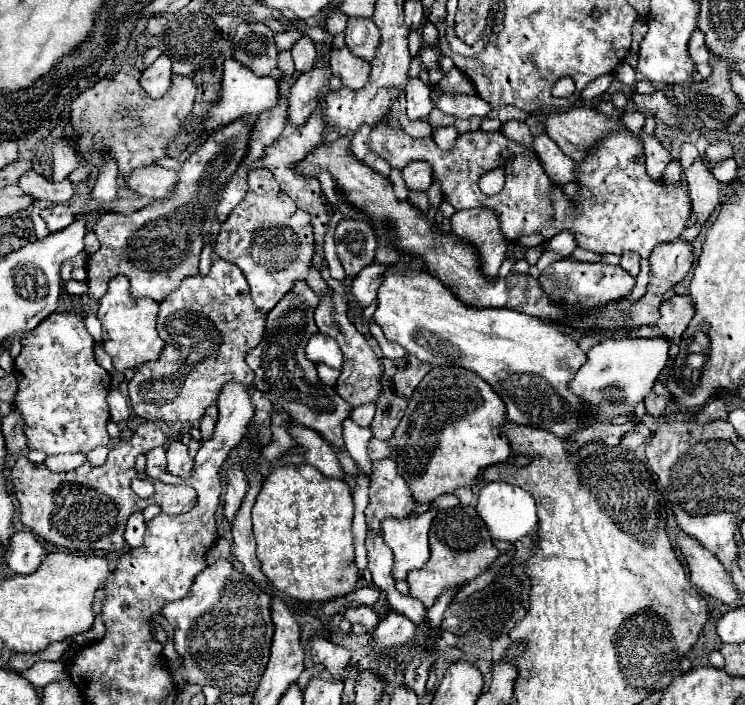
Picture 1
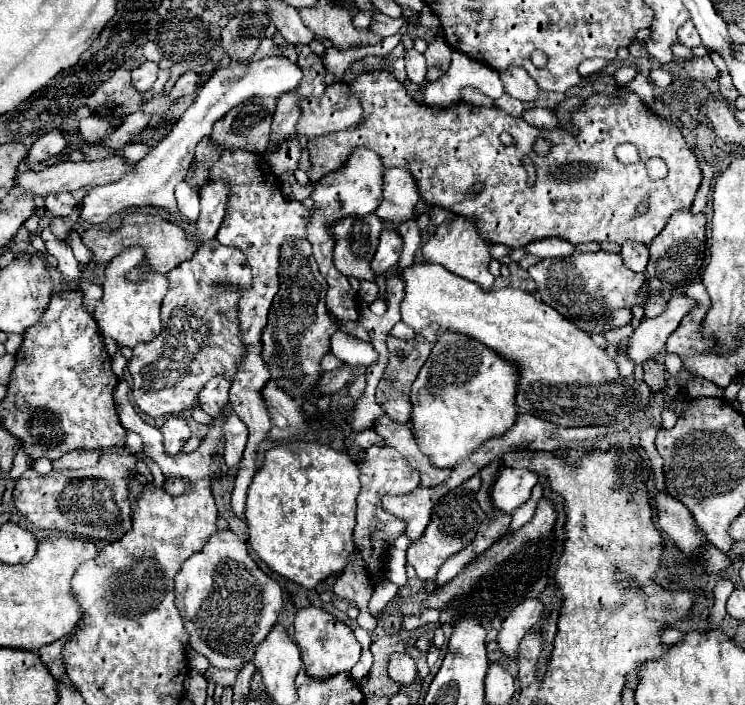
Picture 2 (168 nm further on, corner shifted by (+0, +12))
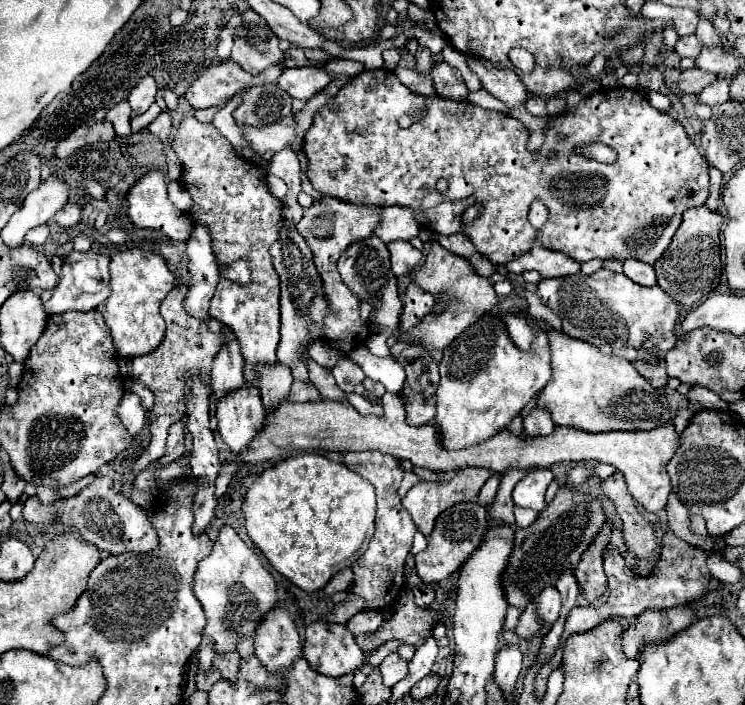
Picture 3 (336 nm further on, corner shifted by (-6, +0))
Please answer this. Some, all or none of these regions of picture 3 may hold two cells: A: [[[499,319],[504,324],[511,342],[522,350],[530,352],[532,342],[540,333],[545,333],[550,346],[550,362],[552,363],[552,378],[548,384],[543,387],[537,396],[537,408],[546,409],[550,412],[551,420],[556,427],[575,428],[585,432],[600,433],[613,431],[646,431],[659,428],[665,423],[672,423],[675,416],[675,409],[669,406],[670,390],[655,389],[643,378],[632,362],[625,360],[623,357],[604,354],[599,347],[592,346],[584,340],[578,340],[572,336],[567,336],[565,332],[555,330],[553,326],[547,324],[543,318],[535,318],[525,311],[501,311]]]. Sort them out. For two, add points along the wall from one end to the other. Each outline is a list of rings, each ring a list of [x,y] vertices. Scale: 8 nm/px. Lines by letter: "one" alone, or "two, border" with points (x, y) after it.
A: one

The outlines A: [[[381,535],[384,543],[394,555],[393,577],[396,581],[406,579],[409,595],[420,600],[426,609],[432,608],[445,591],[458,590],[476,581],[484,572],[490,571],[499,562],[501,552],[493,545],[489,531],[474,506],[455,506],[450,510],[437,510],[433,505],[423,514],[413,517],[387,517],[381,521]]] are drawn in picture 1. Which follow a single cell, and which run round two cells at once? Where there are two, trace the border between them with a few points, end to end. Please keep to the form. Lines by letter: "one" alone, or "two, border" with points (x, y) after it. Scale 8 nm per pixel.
A: two, border (437, 510), (427, 533), (430, 551), (428, 560), (420, 568), (411, 569), (406, 578)

